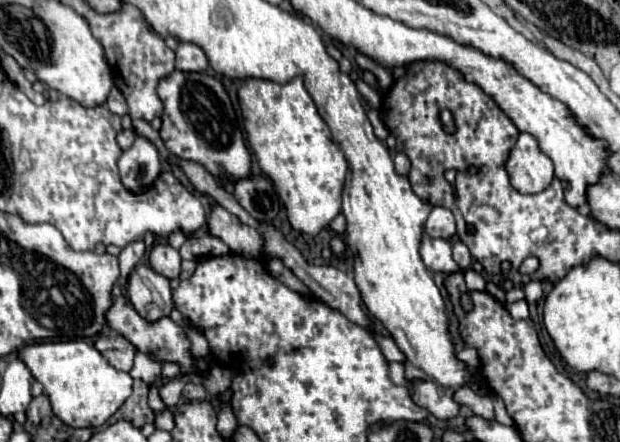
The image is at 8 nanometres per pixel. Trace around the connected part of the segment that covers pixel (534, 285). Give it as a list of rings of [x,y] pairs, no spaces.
[[[528,282],[524,286],[524,294],[526,294],[526,302],[528,304],[538,304],[538,300],[542,298],[542,286],[540,286],[540,282]]]

